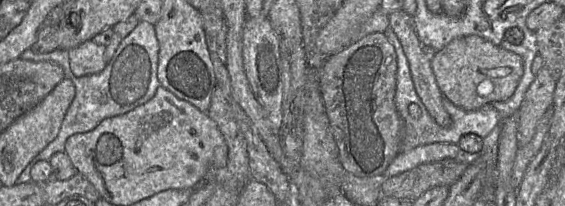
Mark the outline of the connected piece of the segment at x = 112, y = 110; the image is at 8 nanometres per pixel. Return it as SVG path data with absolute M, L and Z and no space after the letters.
M140 21L136 28L124 37L107 66L99 73L76 77L69 64L68 50L56 49L47 53L35 53L26 49L19 58L30 61L50 61L62 67L65 77L75 85L75 97L70 104L60 131L38 155L36 155L22 171L17 179L18 184L31 181L31 169L41 160L49 160L56 152L64 151L66 140L78 133L86 133L96 128L104 119L123 115L148 102L161 85L157 77L159 42L155 26L147 21Z

